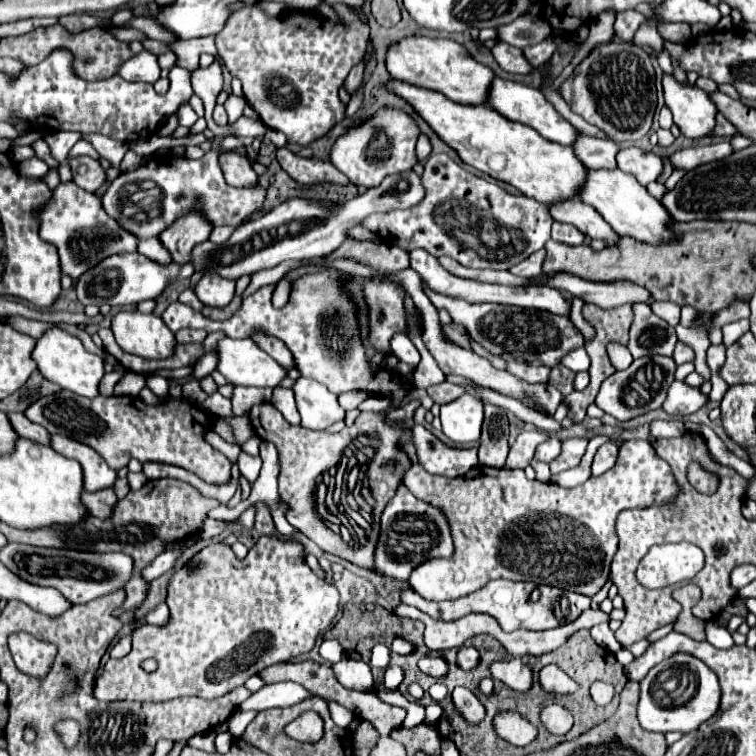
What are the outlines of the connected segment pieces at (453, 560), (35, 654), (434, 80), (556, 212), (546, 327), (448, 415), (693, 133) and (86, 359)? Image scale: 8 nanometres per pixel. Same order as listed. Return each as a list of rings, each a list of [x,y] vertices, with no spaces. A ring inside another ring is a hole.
[[[625,441],[619,447],[617,465],[603,473],[601,477],[589,477],[583,485],[567,489],[555,483],[529,481],[523,469],[493,469],[477,465],[469,473],[461,477],[439,477],[431,475],[417,461],[411,463],[403,477],[403,485],[411,489],[417,499],[439,507],[445,513],[445,519],[451,529],[455,551],[451,557],[435,557],[417,565],[409,577],[411,587],[429,601],[447,601],[465,597],[481,587],[485,587],[493,579],[513,579],[523,581],[521,573],[537,573],[537,577],[549,577],[549,581],[531,581],[537,585],[555,585],[567,591],[583,593],[593,597],[601,587],[609,581],[609,565],[618,548],[618,537],[615,522],[619,511],[661,505],[663,501],[673,501],[677,497],[677,483],[673,481],[671,469],[647,441]]]
[[[19,631],[9,637],[9,649],[13,653],[13,659],[19,671],[35,679],[43,679],[51,671],[51,665],[55,659],[53,643],[37,639],[27,631]]]
[[[405,37],[387,47],[385,67],[393,79],[413,83],[431,91],[439,91],[455,103],[485,105],[485,87],[493,81],[493,71],[477,63],[463,45],[451,39],[431,39],[431,37]]]
[[[577,197],[551,203],[549,213],[555,221],[575,225],[583,235],[591,239],[597,239],[597,237],[607,239],[607,245],[613,245],[617,241],[617,233],[613,233],[609,223],[605,223],[605,219],[597,215],[597,211],[593,211],[591,205],[581,203]]]
[[[423,283],[423,291],[437,309],[445,309],[455,323],[463,325],[479,345],[483,345],[487,351],[495,355],[501,355],[503,359],[529,361],[529,365],[555,367],[569,351],[583,345],[583,335],[567,317],[557,317],[553,313],[511,307],[511,305],[469,303],[465,299],[455,299],[455,297],[437,293],[429,289],[425,283]]]
[[[465,391],[451,403],[441,405],[441,425],[443,433],[457,443],[471,443],[477,441],[481,435],[483,423],[483,401]]]
[[[663,73],[661,85],[665,105],[673,113],[673,121],[685,137],[701,139],[715,127],[717,109],[705,91],[689,83],[677,83],[669,73]]]
[[[53,325],[49,327],[35,343],[35,349],[33,349],[33,361],[37,363],[37,369],[43,373],[43,377],[47,377],[49,381],[61,385],[63,389],[69,389],[77,395],[83,395],[83,397],[95,397],[99,395],[97,387],[99,387],[99,381],[101,377],[105,375],[105,369],[103,369],[103,359],[97,357],[97,355],[91,355],[85,351],[83,343],[67,333],[65,329]]]

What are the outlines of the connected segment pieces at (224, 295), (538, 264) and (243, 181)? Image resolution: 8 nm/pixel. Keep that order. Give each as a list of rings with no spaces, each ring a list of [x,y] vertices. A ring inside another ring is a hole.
[[[205,273],[195,285],[197,299],[209,307],[227,305],[233,299],[233,293],[235,281],[225,281],[223,277],[217,277],[217,273]]]
[[[541,249],[541,251],[537,251],[537,253],[533,253],[531,257],[527,257],[525,261],[521,261],[521,263],[517,263],[517,265],[513,265],[513,269],[511,269],[511,273],[513,275],[519,275],[519,277],[537,277],[537,275],[541,275],[543,273],[543,261],[545,261],[545,249]]]
[[[221,151],[219,167],[223,171],[225,181],[233,187],[247,187],[257,183],[257,173],[253,171],[245,155],[239,155],[235,151]]]

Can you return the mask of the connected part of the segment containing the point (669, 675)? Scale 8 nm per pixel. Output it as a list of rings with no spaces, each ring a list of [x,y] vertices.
[[[685,653],[673,655],[655,665],[641,681],[639,723],[643,729],[657,733],[691,733],[719,709],[719,695],[717,675],[703,661],[697,661]]]

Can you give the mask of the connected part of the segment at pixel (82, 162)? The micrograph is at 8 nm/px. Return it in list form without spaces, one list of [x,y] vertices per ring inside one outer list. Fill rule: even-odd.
[[[71,157],[69,167],[73,171],[73,181],[87,191],[97,193],[105,183],[105,169],[91,157]]]

